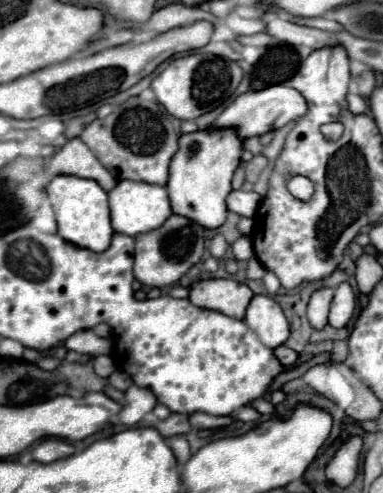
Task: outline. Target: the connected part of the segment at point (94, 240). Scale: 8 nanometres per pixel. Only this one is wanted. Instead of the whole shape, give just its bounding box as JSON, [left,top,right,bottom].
[47,175,113,251]

